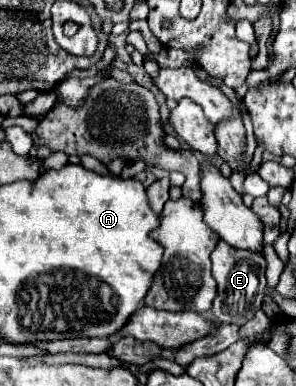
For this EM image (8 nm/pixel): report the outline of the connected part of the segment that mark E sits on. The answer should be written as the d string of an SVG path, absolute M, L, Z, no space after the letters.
M217 242L217 248L211 252L213 262L213 278L217 280L217 298L213 300L211 314L219 322L229 324L245 324L253 318L253 314L261 308L265 298L265 256L251 250L237 250L233 246L227 246L225 242Z

